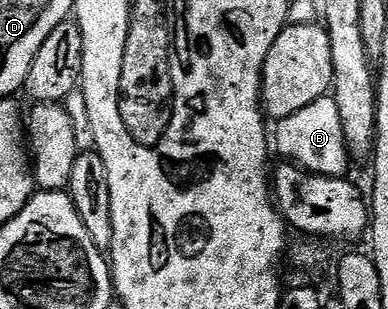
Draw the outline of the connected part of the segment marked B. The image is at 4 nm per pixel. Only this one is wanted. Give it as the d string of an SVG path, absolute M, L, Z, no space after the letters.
M327 94L307 105L292 116L281 119L274 130L274 148L287 161L292 161L312 173L329 175L332 178L345 177L349 172L350 155L342 132L341 113L336 99Z

